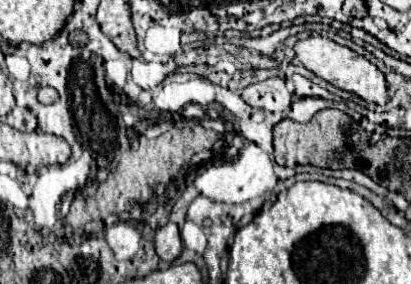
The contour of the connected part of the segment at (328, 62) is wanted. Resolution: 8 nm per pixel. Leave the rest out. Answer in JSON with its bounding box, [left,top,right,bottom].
[295,37,387,105]

